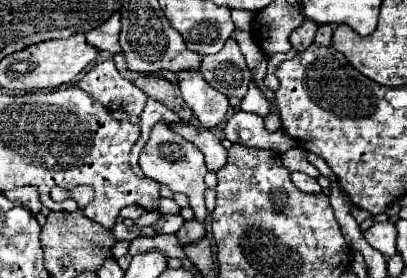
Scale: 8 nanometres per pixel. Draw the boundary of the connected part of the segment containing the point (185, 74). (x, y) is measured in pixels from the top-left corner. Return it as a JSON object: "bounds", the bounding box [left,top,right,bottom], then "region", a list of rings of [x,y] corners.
{"bounds":[176,71,230,129],"region":[[[182,71],[176,77],[182,99],[200,119],[202,127],[216,129],[226,121],[226,113],[230,109],[228,97],[210,87],[200,71]]]}

